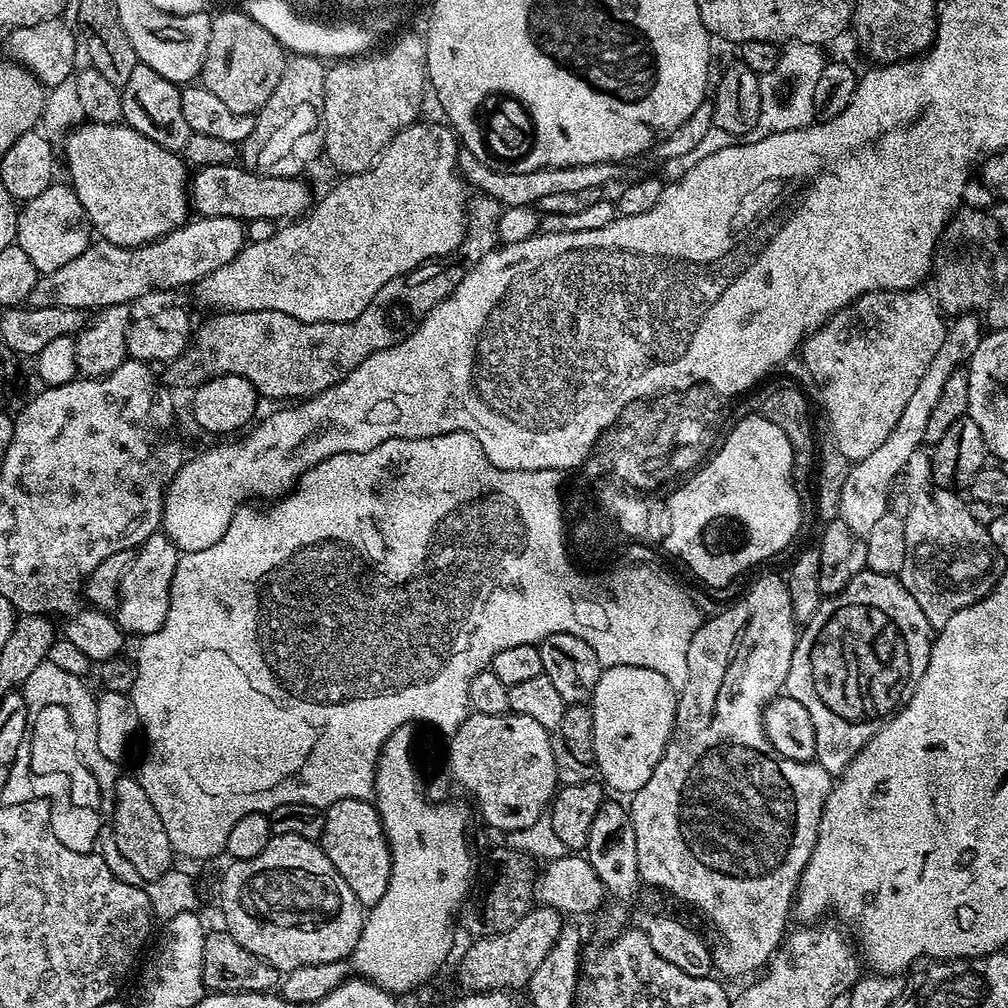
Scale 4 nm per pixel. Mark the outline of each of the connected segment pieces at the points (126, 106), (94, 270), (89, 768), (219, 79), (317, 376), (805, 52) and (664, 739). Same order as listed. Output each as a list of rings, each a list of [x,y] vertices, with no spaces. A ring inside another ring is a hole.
[[[137,63],[130,73],[130,78],[120,88],[123,123],[138,130],[150,142],[162,146],[168,152],[183,153],[186,142],[192,136],[190,126],[186,126],[186,118],[182,114],[182,98],[180,88],[171,84],[162,74],[150,70],[150,66]]]
[[[200,216],[189,219],[178,230],[161,240],[141,244],[139,248],[123,248],[107,242],[89,243],[78,258],[66,262],[59,270],[37,275],[34,290],[26,301],[30,308],[83,308],[99,310],[115,304],[131,305],[132,300],[155,288],[195,286],[218,266],[226,266],[244,249],[245,221],[225,216]],[[100,243],[100,244],[96,244]],[[92,308],[92,309],[91,309]]]
[[[43,660],[35,670],[30,673],[22,685],[22,695],[26,702],[26,714],[40,712],[44,706],[58,706],[58,710],[64,712],[64,728],[70,734],[72,752],[70,760],[64,758],[63,779],[70,782],[70,788],[74,788],[74,798],[88,798],[96,796],[96,806],[101,814],[111,813],[112,791],[116,785],[118,775],[117,765],[102,755],[98,750],[98,722],[96,721],[96,696],[88,693],[85,681],[74,674],[66,674],[59,666],[54,666],[48,660]]]
[[[243,10],[237,12],[220,12],[212,16],[210,26],[210,42],[206,46],[206,58],[200,71],[199,79],[210,94],[215,94],[229,110],[234,110],[234,114],[255,114],[274,94],[274,86],[282,82],[282,74],[286,70],[289,57],[285,48],[282,47],[278,39],[274,38],[263,26],[258,26],[253,18],[248,16]]]
[[[374,302],[358,318],[341,324],[330,322],[302,322],[290,314],[258,310],[257,312],[225,312],[221,311],[213,320],[195,329],[188,342],[188,349],[177,360],[167,361],[162,379],[169,388],[179,390],[188,388],[195,390],[199,384],[205,384],[219,376],[241,376],[255,386],[261,397],[269,396],[276,402],[296,402],[301,398],[317,396],[330,386],[342,382],[370,354],[388,348],[393,344],[393,336],[388,329],[388,316],[380,302]]]
[[[794,44],[783,45],[778,66],[770,70],[770,74],[760,77],[760,97],[762,98],[762,110],[758,118],[758,126],[747,134],[748,140],[761,140],[777,130],[798,130],[805,128],[807,124],[817,119],[814,110],[814,86],[818,86],[818,77],[826,63],[825,49],[818,44]]]
[[[614,666],[601,671],[590,707],[594,718],[596,771],[609,789],[631,794],[646,786],[650,774],[654,774],[654,766],[658,766],[672,739],[677,703],[677,689],[672,688],[658,670]]]

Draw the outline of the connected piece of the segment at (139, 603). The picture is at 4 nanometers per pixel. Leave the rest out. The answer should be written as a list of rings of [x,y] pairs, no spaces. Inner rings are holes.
[[[164,531],[150,534],[132,557],[130,570],[120,583],[120,602],[114,613],[114,619],[125,634],[132,632],[140,638],[154,634],[166,622],[166,610],[170,602],[170,586],[174,582],[174,570],[178,566],[182,553],[175,542]]]

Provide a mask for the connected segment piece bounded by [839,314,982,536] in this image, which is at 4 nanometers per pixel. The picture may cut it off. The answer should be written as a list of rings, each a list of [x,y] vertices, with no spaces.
[[[961,314],[948,324],[948,333],[942,347],[938,354],[934,354],[934,362],[930,362],[926,374],[922,374],[922,382],[918,382],[914,394],[910,394],[906,410],[902,410],[902,418],[898,418],[898,426],[890,430],[890,438],[886,438],[886,442],[882,442],[882,446],[878,446],[874,454],[855,461],[850,474],[846,474],[846,482],[842,485],[840,495],[839,519],[844,520],[856,536],[870,534],[872,527],[882,519],[882,514],[889,512],[888,495],[892,492],[892,483],[903,477],[904,468],[910,458],[924,444],[926,426],[930,423],[934,406],[938,406],[938,397],[946,386],[946,378],[950,378],[954,370],[965,367],[968,357],[974,354],[981,340],[982,330],[976,318],[972,314]]]

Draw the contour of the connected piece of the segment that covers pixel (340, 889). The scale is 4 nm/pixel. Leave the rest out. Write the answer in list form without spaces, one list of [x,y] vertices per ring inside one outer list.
[[[294,833],[274,834],[270,838],[270,842],[266,842],[266,850],[262,850],[262,854],[245,860],[232,860],[229,865],[229,868],[224,872],[224,877],[220,880],[220,912],[224,915],[223,927],[232,935],[234,942],[238,942],[238,946],[250,950],[250,954],[262,958],[281,974],[306,966],[318,966],[319,964],[329,964],[335,960],[347,960],[352,955],[352,951],[356,949],[358,938],[362,934],[366,908],[365,905],[358,902],[358,898],[354,898],[354,890],[350,890],[350,886],[346,886],[346,878],[342,878],[342,874],[338,874],[338,870],[334,870],[334,862],[330,862],[330,858],[326,858],[324,849],[317,841],[307,840]]]

